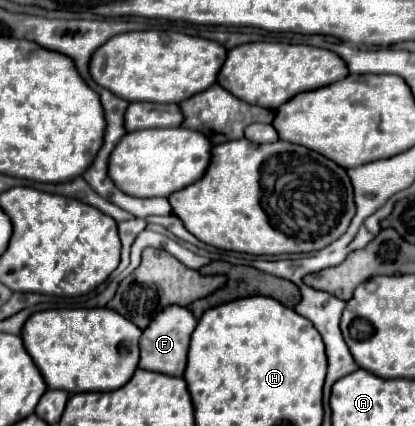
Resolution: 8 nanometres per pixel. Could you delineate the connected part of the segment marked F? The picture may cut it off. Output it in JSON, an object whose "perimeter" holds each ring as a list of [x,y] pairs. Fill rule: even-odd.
{"perimeter":[[[181,306],[163,308],[155,316],[155,320],[143,330],[139,368],[153,370],[153,372],[163,372],[163,374],[169,374],[169,376],[183,376],[185,364],[187,364],[189,338],[193,334],[195,326],[197,326],[197,320],[187,308],[181,308]]]}

